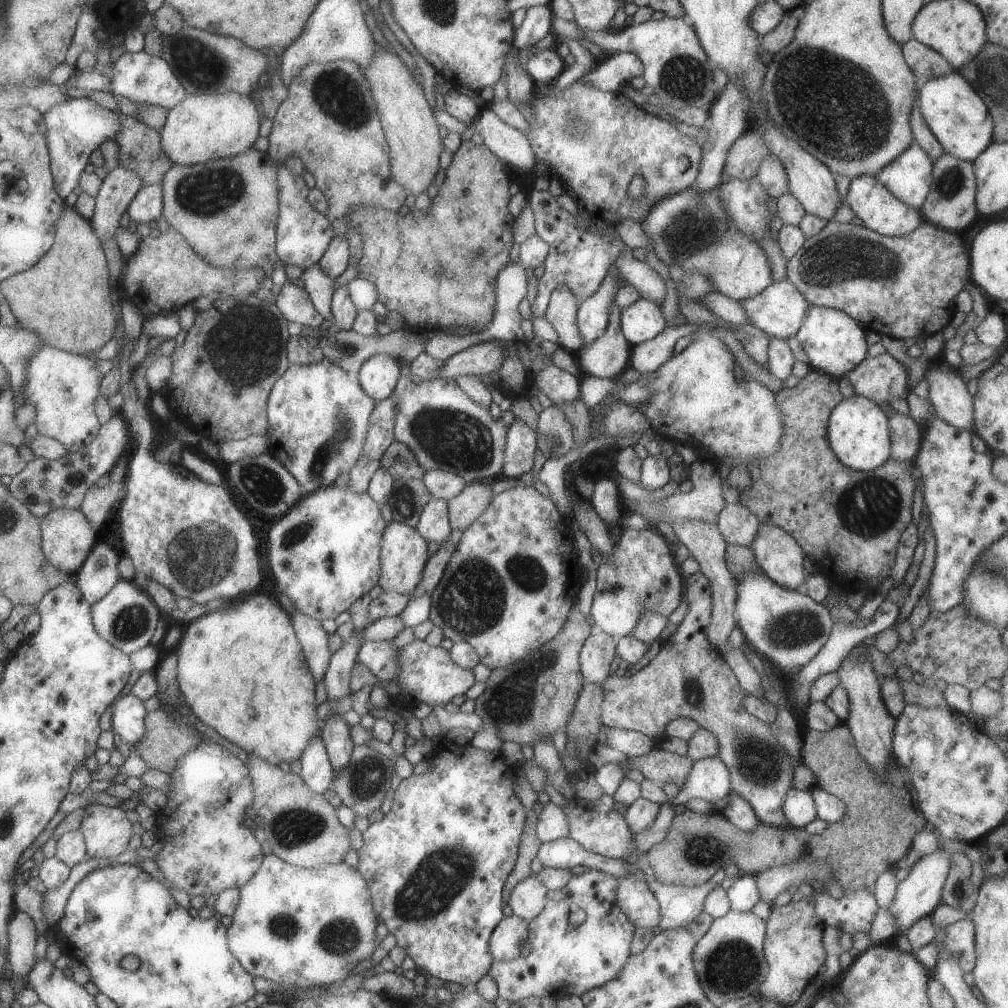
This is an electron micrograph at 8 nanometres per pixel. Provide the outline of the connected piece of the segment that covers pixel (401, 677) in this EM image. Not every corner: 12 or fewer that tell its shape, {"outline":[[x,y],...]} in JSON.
{"outline":[[420,639],[397,650],[398,708],[433,708],[475,682]]}

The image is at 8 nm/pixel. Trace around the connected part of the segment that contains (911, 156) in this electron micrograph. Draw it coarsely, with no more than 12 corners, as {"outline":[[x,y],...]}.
{"outline":[[914,142],[874,178],[919,210],[933,162]]}

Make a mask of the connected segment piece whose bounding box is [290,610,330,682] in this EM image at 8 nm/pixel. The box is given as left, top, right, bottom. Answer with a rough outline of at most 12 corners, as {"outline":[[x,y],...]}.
{"outline":[[295,610],[295,636],[314,682],[330,661],[328,634]]}

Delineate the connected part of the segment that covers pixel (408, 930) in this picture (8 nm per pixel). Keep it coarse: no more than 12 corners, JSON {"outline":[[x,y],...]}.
{"outline":[[438,742],[356,869],[415,966],[492,961],[525,808],[499,752]]}

